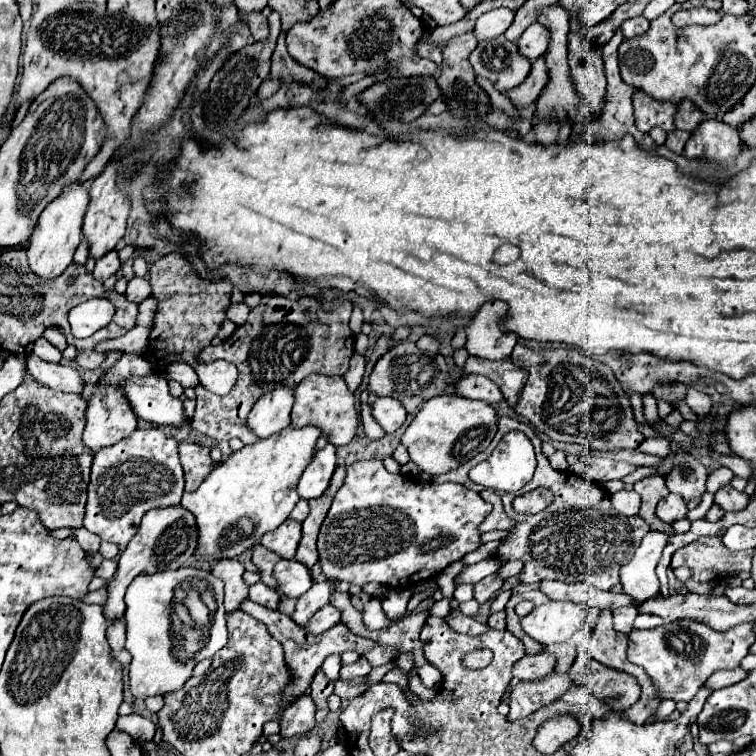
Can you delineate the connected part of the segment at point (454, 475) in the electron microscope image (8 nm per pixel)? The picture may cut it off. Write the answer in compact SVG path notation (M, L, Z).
M465 463L465 465L461 465L461 467L457 467L457 469L455 469L455 471L451 471L451 473L445 473L445 475L439 475L439 477L433 477L433 481L435 481L435 483L455 481L455 483L461 483L461 485L465 485L465 487L469 487L469 489L483 491L483 487L481 487L481 485L471 485L471 481L469 481L467 473L469 473L469 463Z

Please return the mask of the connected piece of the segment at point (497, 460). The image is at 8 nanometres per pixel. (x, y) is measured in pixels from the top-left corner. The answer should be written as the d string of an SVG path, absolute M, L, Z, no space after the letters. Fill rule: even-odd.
M511 431L501 439L489 459L471 469L471 479L487 489L519 491L531 481L535 467L531 441L525 433Z

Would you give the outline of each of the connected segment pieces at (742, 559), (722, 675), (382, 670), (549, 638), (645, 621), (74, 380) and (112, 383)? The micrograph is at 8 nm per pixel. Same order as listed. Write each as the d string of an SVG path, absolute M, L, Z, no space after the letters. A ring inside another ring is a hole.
M703 537L673 553L671 565L687 565L697 583L727 579L733 573L751 569L753 551L731 553L719 537Z
M735 667L731 671L719 671L719 673L713 673L705 685L709 685L709 689L723 689L723 687L729 687L729 685L735 685L739 681L743 681L747 677L747 671L741 669L741 667Z
M393 660L389 663L387 663L386 665L372 668L371 672L368 674L368 676L366 678L367 682L369 682L370 684L376 684L376 683L382 681L382 678L385 676L385 674L389 670L394 668L395 662L396 661Z
M549 601L521 619L523 631L541 645L563 643L585 621L585 607L569 601Z
M639 614L634 621L633 627L635 629L649 629L659 627L663 620L659 619L661 617L653 614Z
M29 355L27 369L41 385L49 385L51 389L57 389L63 393L75 393L75 395L81 395L85 389L85 381L81 379L79 371L71 365L47 363L37 355Z
M123 353L121 359L117 359L117 363L101 377L99 385L97 385L97 395L89 401L89 407L87 407L87 427L83 431L83 443L89 445L93 451L99 451L103 447L109 447L109 445L115 445L117 441L121 441L123 437L127 437L131 431L137 429L137 417L133 415L125 395L119 391L119 383L127 377L133 377L133 375L149 375L153 373L151 369L151 363L139 355L139 353Z

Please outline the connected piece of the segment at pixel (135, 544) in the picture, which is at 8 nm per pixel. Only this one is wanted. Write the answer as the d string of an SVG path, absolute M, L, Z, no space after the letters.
M181 505L147 511L141 521L139 533L129 541L127 549L121 553L113 579L105 583L105 589L107 589L107 601L103 605L105 617L113 621L115 617L123 619L123 613L125 613L123 595L135 577L143 573L151 575L165 569L179 569L193 555L195 547L197 547L197 525L195 525L195 517L189 511L185 511Z

